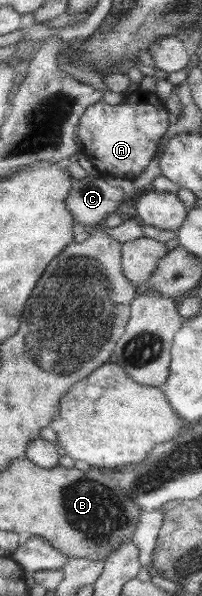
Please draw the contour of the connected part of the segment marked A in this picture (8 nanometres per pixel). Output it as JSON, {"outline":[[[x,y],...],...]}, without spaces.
{"outline":[[[101,100],[88,106],[77,126],[77,138],[81,153],[103,175],[125,179],[141,178],[144,170],[154,158],[159,139],[165,136],[171,115],[164,104],[154,106],[148,102],[140,104],[106,104]]]}

